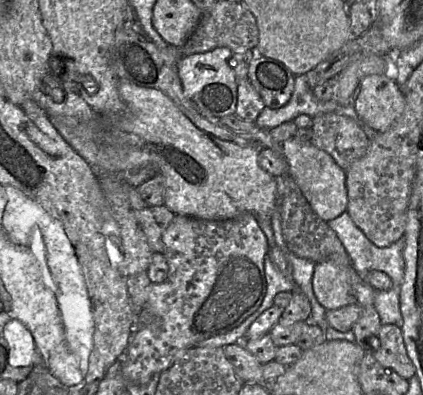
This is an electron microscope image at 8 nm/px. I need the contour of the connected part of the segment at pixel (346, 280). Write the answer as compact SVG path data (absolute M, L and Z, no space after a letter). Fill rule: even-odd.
M329 261L316 263L312 287L316 299L326 311L356 303L349 267L338 266Z

